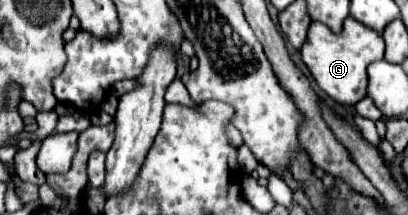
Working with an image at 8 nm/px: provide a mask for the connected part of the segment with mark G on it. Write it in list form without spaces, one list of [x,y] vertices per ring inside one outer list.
[[[347,18],[341,34],[333,34],[325,24],[313,22],[309,26],[309,34],[305,44],[301,46],[301,60],[309,68],[317,86],[337,104],[353,106],[367,94],[367,72],[365,68],[371,62],[383,58],[385,42],[379,32],[363,26],[355,18]]]

